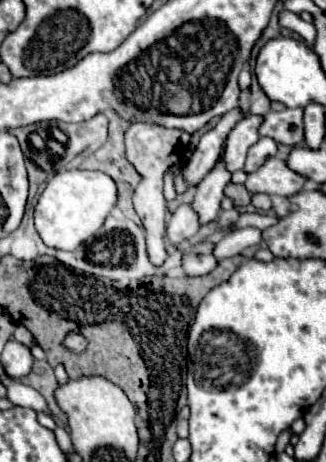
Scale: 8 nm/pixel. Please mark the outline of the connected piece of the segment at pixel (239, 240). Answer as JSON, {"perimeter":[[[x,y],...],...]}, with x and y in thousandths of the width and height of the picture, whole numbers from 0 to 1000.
{"perimeter":[[[739,494],[739,498],[721,498],[721,502],[696,506],[690,515],[678,515],[653,537],[653,554],[666,563],[709,558],[709,554],[727,554],[739,541],[752,541],[758,532],[782,532],[794,524],[801,524],[801,498]]]}

